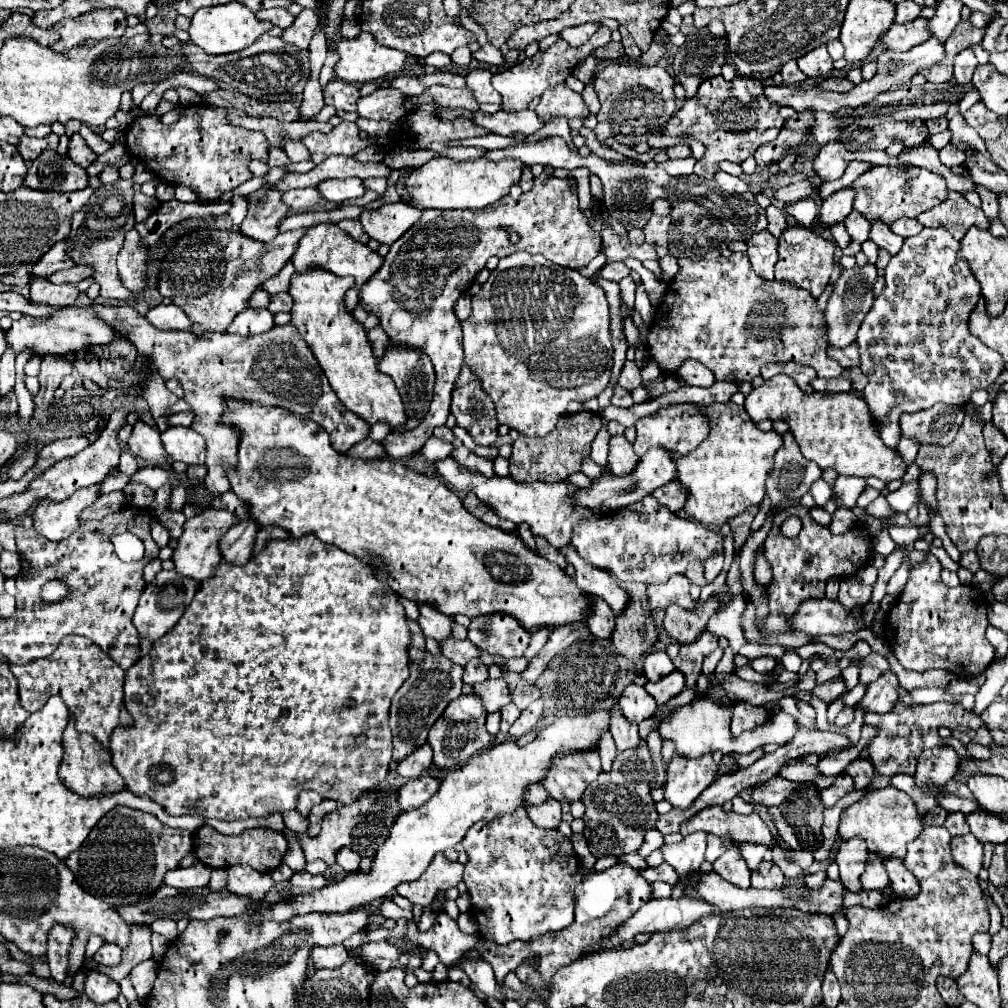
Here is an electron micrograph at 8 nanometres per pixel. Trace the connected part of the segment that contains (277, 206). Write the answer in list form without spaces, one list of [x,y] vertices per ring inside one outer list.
[[[283,166],[269,168],[265,184],[249,194],[249,210],[241,224],[241,232],[253,240],[271,242],[279,234],[279,224],[285,220],[291,208],[281,200],[283,192],[273,188],[275,182],[281,182],[289,172]]]

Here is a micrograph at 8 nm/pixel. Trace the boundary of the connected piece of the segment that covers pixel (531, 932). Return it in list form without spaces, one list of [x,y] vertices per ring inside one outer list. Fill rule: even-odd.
[[[525,806],[497,816],[489,824],[473,824],[461,844],[469,856],[463,882],[483,936],[497,944],[509,944],[513,940],[539,938],[573,922],[575,886],[591,870],[579,864],[569,838],[559,830],[537,828],[529,820]]]

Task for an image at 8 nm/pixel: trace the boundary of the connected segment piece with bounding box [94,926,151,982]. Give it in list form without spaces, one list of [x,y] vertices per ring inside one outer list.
[[[133,926],[129,944],[125,946],[125,950],[121,954],[121,962],[117,966],[98,966],[94,970],[107,974],[115,982],[119,982],[123,976],[127,976],[131,972],[133,966],[137,966],[139,962],[145,962],[149,958],[151,958],[151,928]]]

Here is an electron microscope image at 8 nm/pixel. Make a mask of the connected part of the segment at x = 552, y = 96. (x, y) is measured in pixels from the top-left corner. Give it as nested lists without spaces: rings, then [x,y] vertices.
[[[557,84],[553,88],[547,88],[541,96],[541,102],[535,108],[537,116],[541,120],[551,120],[555,116],[565,118],[585,118],[589,116],[589,110],[581,98],[581,94],[573,92],[567,84]]]

